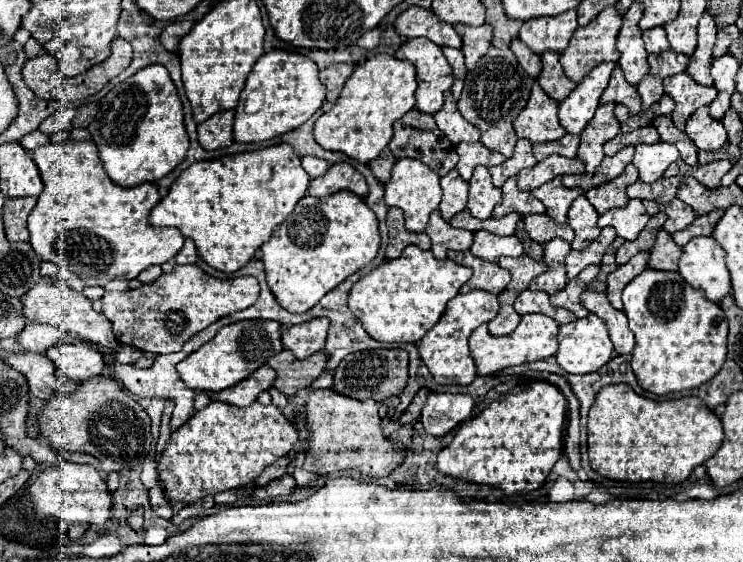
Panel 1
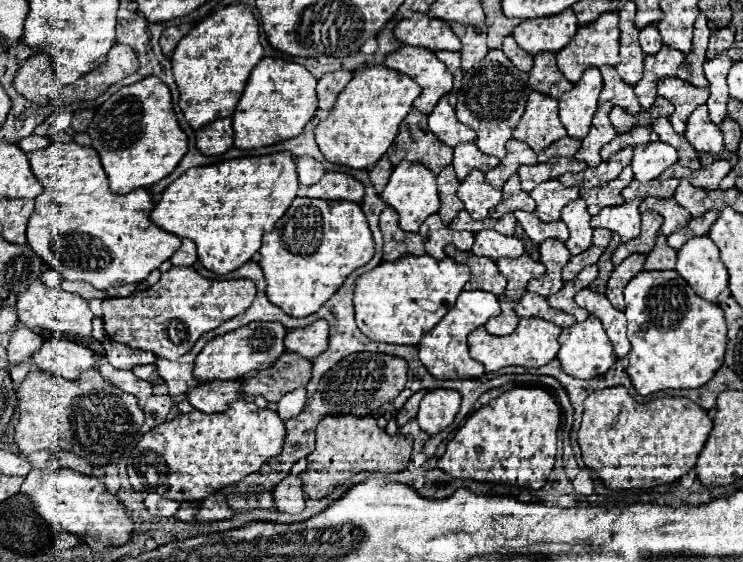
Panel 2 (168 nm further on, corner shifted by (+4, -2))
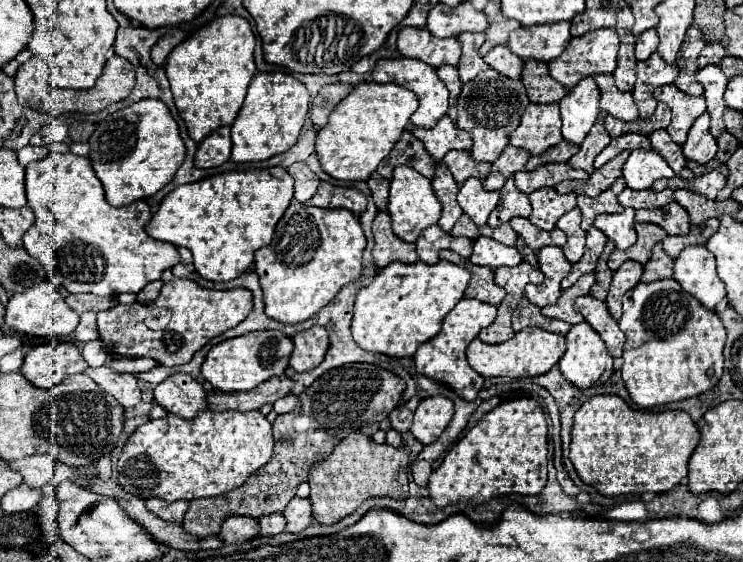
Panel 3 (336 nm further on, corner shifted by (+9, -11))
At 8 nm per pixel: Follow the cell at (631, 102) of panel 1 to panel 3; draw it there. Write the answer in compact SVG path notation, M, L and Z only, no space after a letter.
M596 75L594 81L600 87L600 93L602 93L600 107L604 111L608 111L612 117L618 117L622 121L638 119L638 107L632 99L632 93L620 91L614 83L614 75Z

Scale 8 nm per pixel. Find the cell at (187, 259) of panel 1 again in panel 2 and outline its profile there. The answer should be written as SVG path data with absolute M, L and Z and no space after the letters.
M183 240L181 248L171 256L173 266L191 266L197 260L197 248L191 240Z

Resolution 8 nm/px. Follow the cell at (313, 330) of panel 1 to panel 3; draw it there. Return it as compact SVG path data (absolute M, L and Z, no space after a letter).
M314 325L306 331L300 331L294 337L294 351L290 357L290 367L298 373L310 371L324 361L328 351L328 331L320 325Z

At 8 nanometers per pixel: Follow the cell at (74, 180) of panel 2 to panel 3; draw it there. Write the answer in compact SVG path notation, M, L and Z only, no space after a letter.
M50 153L40 161L32 161L26 167L26 199L28 207L36 215L36 223L24 235L24 249L38 259L48 271L50 281L64 287L68 293L94 293L94 295L120 295L138 293L150 281L160 279L166 269L172 269L180 261L178 247L156 241L146 235L144 227L152 219L146 201L134 201L126 207L112 207L104 199L104 189L96 177L90 159L74 153Z

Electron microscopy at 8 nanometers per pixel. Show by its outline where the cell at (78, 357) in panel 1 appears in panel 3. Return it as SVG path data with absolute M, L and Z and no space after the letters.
M52 341L30 349L24 357L20 373L34 385L42 389L52 389L60 385L68 375L84 373L88 363L82 359L80 347L76 343Z

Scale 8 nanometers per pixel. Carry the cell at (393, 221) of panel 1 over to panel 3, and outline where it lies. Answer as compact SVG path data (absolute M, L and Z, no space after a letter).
M380 211L376 215L372 231L374 231L374 239L376 239L376 245L372 251L376 267L382 269L394 261L402 261L402 263L416 263L418 261L416 245L406 243L394 235L392 219L390 219L388 211Z

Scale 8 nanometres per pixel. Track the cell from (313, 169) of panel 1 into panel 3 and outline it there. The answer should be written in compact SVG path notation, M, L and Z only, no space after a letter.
M294 163L292 167L288 167L288 173L296 181L294 199L300 201L300 203L310 201L312 195L316 193L316 189L318 189L318 185L320 185L320 179L316 177L316 173L312 173L306 163Z

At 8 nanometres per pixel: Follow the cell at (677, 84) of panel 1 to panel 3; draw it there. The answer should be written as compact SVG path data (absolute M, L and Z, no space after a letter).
M664 85L654 91L656 101L664 101L672 111L672 123L668 125L668 133L674 143L682 145L692 123L706 111L706 101L702 97L690 97L676 89L674 85Z

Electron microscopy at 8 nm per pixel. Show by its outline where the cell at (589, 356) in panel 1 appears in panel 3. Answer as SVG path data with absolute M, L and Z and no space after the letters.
M586 323L572 325L566 335L566 353L560 359L560 369L564 377L580 389L604 385L612 373L614 357L608 353L600 335Z

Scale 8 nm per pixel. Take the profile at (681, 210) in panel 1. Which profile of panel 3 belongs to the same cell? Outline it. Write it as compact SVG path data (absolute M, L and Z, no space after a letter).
M676 201L660 207L660 209L638 209L636 211L636 221L660 225L662 229L668 231L668 235L684 235L684 233L690 231L688 213Z

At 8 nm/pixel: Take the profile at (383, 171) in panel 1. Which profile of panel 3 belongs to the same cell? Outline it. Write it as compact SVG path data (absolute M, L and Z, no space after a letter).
M374 173L374 175L368 179L368 187L370 187L370 191L372 191L372 199L374 199L376 207L378 207L380 211L386 209L386 205L388 205L388 187L390 187L390 183L388 183L384 177L380 177L378 173Z

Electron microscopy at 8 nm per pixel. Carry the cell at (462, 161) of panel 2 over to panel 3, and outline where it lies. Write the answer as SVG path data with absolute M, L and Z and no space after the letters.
M450 151L444 161L450 169L450 173L454 175L456 183L464 183L470 177L478 177L478 179L486 179L486 175L490 173L490 163L478 163L472 159L470 151Z

